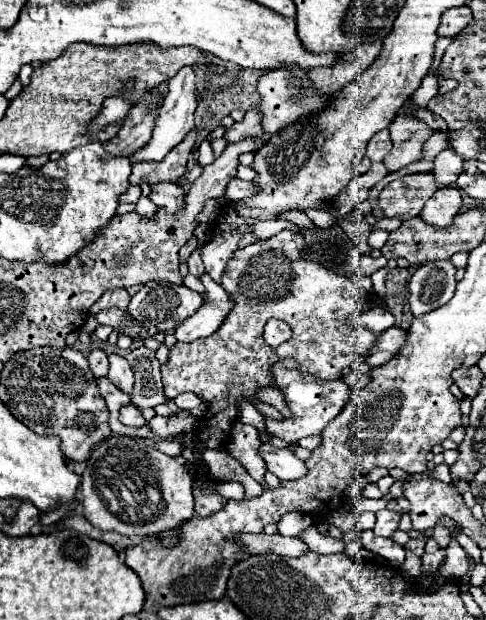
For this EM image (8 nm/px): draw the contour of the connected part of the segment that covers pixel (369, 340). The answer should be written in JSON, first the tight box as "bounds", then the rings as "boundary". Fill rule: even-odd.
{"bounds":[161,230,379,448],"boundary":[[[281,230],[269,240],[249,244],[247,248],[235,252],[231,264],[227,266],[227,272],[223,272],[221,284],[229,292],[229,298],[233,300],[233,308],[219,326],[219,330],[207,338],[199,338],[189,344],[177,342],[171,348],[167,366],[161,366],[163,386],[169,398],[175,398],[181,392],[195,392],[207,404],[207,412],[201,416],[197,424],[197,436],[207,448],[223,448],[231,432],[231,422],[237,418],[237,402],[243,396],[249,398],[259,412],[273,418],[281,416],[273,406],[253,400],[257,388],[273,386],[271,366],[275,364],[275,360],[293,356],[297,358],[297,362],[303,366],[305,372],[311,372],[321,380],[335,380],[341,378],[341,370],[345,366],[351,366],[353,362],[363,362],[365,354],[373,348],[375,340],[379,338],[379,334],[369,328],[359,328],[349,324],[349,318],[361,312],[363,290],[349,276],[339,276],[329,268],[323,268],[323,264],[315,264],[313,260],[303,260],[303,236],[299,232]],[[269,318],[279,318],[293,328],[293,336],[287,344],[281,344],[277,348],[265,344],[263,326]]]}

